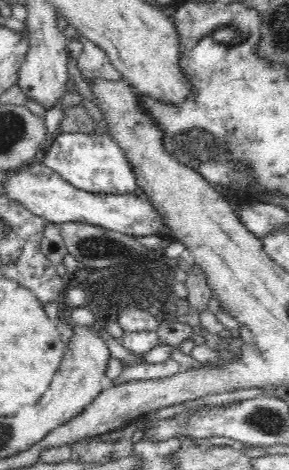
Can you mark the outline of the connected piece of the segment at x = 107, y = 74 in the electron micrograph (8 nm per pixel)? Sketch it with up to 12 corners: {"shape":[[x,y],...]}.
{"shape":[[87,37],[77,67],[86,82],[124,80],[104,50]]}

